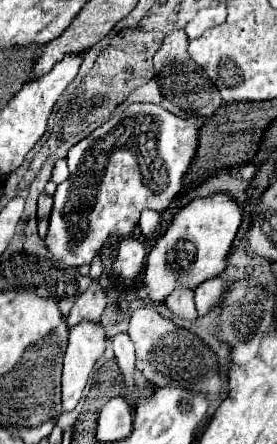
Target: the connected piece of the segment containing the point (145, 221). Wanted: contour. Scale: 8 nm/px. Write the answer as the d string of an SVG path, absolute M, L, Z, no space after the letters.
M145 209L145 211L141 213L139 227L141 227L143 235L145 235L149 241L153 241L153 239L157 237L157 233L159 233L159 227L161 227L161 213L151 209Z

